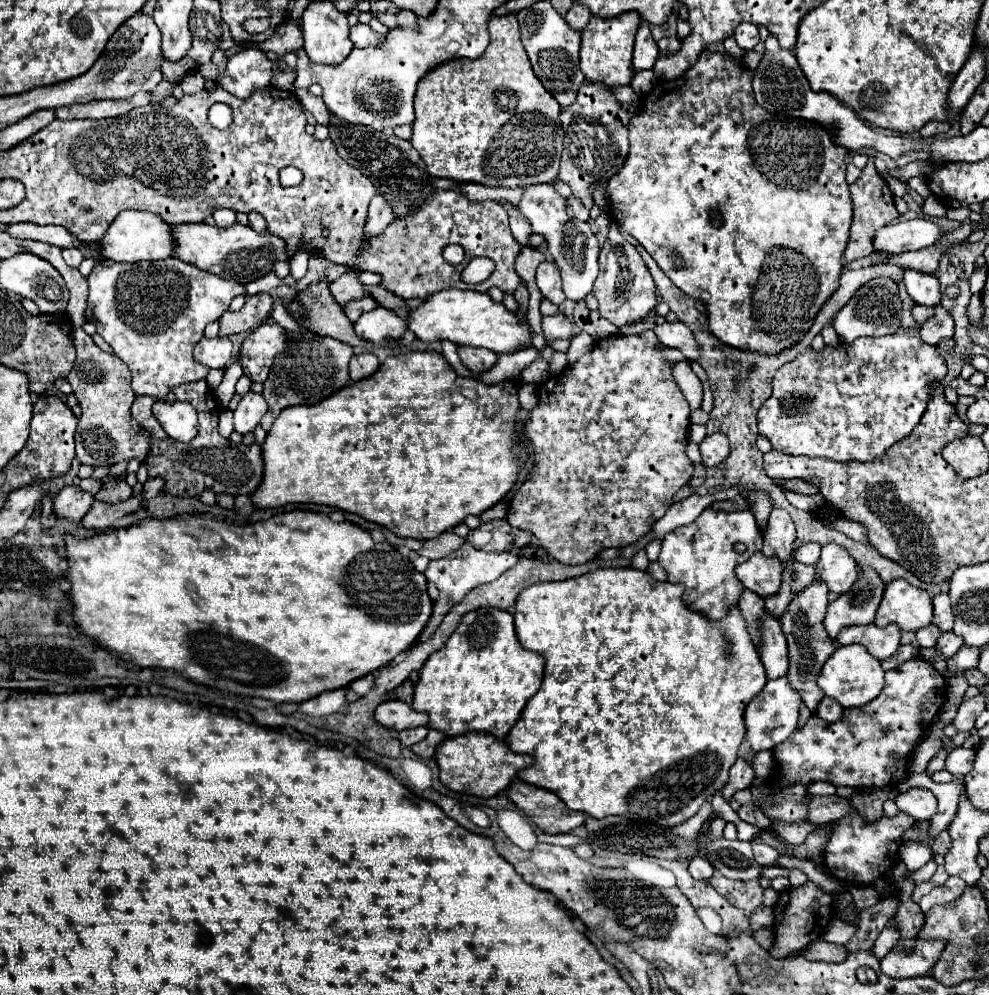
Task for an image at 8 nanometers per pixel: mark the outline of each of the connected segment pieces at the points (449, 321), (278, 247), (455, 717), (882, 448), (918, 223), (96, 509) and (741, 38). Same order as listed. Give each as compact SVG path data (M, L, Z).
M445 288L427 296L421 306L413 308L407 326L421 342L449 340L455 346L483 346L495 354L507 354L515 348L525 348L531 344L531 334L527 322L519 322L515 312L509 312L503 304L497 304L489 294L473 290Z
M179 224L173 226L173 236L175 236L175 250L173 254L189 262L209 274L221 276L225 280L237 280L241 284L253 282L273 270L273 264L277 260L289 260L285 242L271 232L267 234L257 234L251 226L243 224L233 224L229 228L219 228L219 226L209 226L209 224Z
M481 608L465 614L447 644L427 658L411 706L417 712L427 712L427 726L445 736L487 732L505 740L527 700L539 690L543 668L543 656L521 648L509 612Z
M899 328L893 336L857 338L853 344L841 344L839 348L827 346L823 352L807 348L775 374L773 394L757 414L759 432L769 438L775 450L789 456L873 462L913 432L927 408L931 382L939 382L945 374L945 360L935 346L929 346L919 338L919 330Z
M915 218L915 220L903 220L897 224L879 228L875 232L873 246L875 250L901 254L901 252L911 252L911 250L921 250L925 246L933 246L939 236L941 236L941 230L937 224L925 218Z
M141 496L129 498L125 502L119 504L103 504L103 502L93 502L89 512L83 516L81 524L85 528L93 528L93 530L105 530L109 528L117 518L123 518L131 512L135 512L135 508L141 506Z
M743 22L735 28L735 34L733 34L735 42L739 44L739 48L743 50L753 50L757 44L759 44L759 30L755 24L749 24L749 22Z

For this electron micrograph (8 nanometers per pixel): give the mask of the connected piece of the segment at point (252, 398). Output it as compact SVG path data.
M247 392L239 400L239 406L235 410L235 432L239 432L239 434L253 432L265 412L267 412L265 398L261 394Z

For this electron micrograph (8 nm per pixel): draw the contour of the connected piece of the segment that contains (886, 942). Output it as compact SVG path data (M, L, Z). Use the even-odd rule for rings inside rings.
M891 918L891 920L885 924L883 932L879 934L879 938L877 938L875 946L873 946L873 954L881 960L881 958L883 958L883 956L897 944L899 938L901 938L901 934L899 934L899 930L897 930L895 918Z

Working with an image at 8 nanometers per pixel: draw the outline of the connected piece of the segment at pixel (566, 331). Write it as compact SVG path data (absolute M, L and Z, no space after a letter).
M557 314L557 316L545 316L543 318L543 332L547 340L555 340L555 338L565 338L571 340L573 338L573 324L567 316Z

